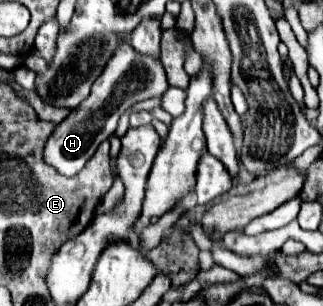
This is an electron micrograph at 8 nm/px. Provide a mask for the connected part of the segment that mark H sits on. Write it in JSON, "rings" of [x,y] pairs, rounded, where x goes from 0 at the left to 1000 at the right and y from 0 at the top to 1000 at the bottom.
{"rings":[[[365,131],[365,157],[322,216],[303,261],[291,268],[279,320],[266,320],[254,346],[229,353],[223,373],[204,392],[192,392],[149,451],[136,477],[136,523],[198,575],[241,569],[241,556],[254,556],[272,516],[285,516],[303,471],[359,425],[359,399],[390,353],[433,327],[508,314],[514,294],[520,268],[502,203],[477,183],[427,176],[396,131]]]}

